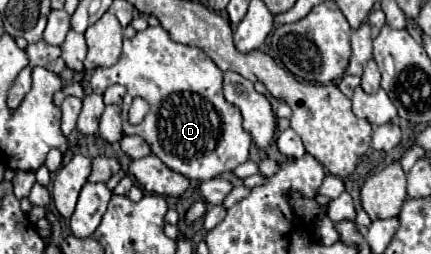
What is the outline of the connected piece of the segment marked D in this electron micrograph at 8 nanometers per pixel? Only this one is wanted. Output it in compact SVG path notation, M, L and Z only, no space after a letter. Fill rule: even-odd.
M158 25L138 31L132 39L124 41L124 53L114 67L100 67L92 73L90 85L94 93L104 93L110 85L124 85L126 99L122 103L124 117L124 135L140 135L150 145L152 153L160 157L172 171L184 175L190 181L206 181L218 177L226 171L232 171L236 165L244 163L250 155L252 137L242 127L242 113L238 107L230 105L222 95L222 77L224 73L216 67L216 63L198 47L182 45L170 39L170 35ZM134 97L144 97L150 103L150 111L140 125L128 123L128 107Z

